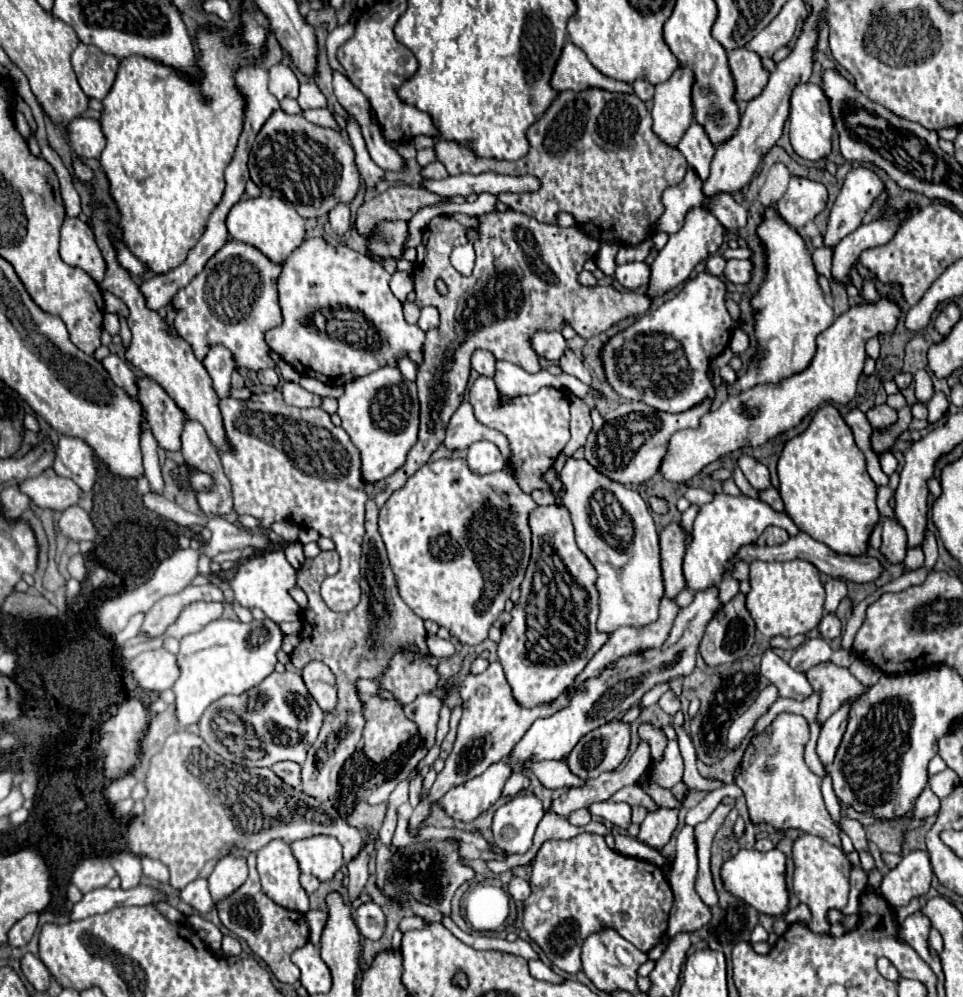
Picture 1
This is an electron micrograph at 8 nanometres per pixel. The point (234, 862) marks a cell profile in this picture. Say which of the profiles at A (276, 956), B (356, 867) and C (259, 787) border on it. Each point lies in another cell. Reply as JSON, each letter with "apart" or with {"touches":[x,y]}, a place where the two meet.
{"A":{"touches":[241,884]},"B":"apart","C":{"touches":[217,862]}}

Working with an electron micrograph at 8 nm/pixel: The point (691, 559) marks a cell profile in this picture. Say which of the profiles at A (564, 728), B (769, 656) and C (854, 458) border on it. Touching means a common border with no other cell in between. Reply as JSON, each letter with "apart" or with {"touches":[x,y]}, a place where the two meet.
{"A":{"touches":[707,587]},"B":"apart","C":{"touches":[793,521]}}

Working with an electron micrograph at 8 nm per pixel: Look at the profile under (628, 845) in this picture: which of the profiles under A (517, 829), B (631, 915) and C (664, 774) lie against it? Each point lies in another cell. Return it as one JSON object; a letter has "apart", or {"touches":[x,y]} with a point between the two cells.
{"A":"apart","B":{"touches":[638,858]},"C":"apart"}

